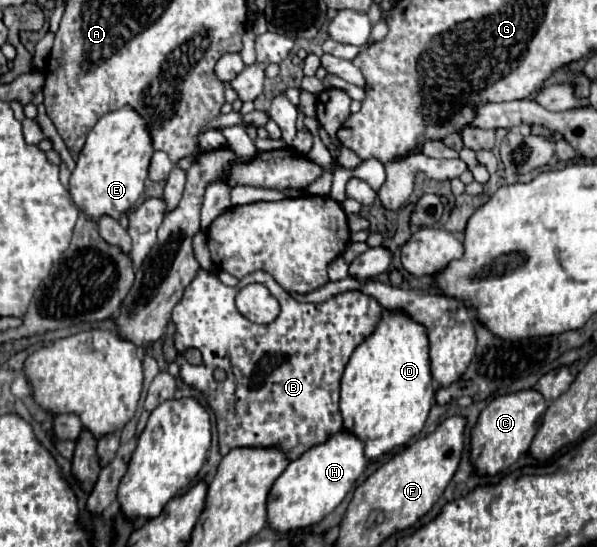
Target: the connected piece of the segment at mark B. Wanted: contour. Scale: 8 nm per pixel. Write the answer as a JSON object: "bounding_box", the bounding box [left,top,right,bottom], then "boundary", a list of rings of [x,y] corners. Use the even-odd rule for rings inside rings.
{"bounding_box":[173,270,381,460],"boundary":[[[199,270],[187,286],[183,300],[173,310],[173,322],[177,326],[175,348],[179,352],[177,364],[181,366],[183,382],[201,390],[217,416],[221,454],[237,446],[279,446],[289,460],[295,460],[339,432],[343,428],[343,416],[339,412],[341,374],[355,346],[375,328],[381,312],[379,302],[361,290],[341,292],[321,304],[311,304],[297,302],[263,270],[241,278],[239,286],[233,288],[225,286],[215,274]],[[251,282],[275,288],[281,314],[273,324],[251,324],[235,308],[233,298],[237,290]],[[267,342],[281,346],[269,348]],[[189,348],[201,350],[201,366],[191,366],[185,360],[183,352]],[[217,368],[225,370],[225,380],[213,378]]]}

